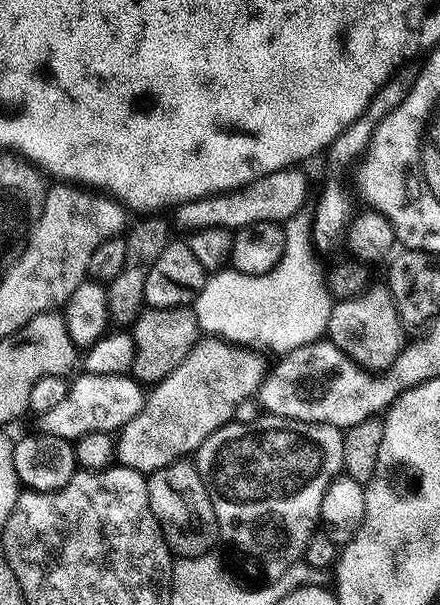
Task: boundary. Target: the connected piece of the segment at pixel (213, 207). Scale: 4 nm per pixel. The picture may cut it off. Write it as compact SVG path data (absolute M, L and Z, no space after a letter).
M300 167L284 168L275 174L267 174L255 182L233 192L219 192L215 196L204 196L191 202L178 204L171 212L171 224L174 229L182 228L185 234L192 234L208 228L228 228L236 230L259 222L281 224L306 207L305 195L309 184L301 173Z

